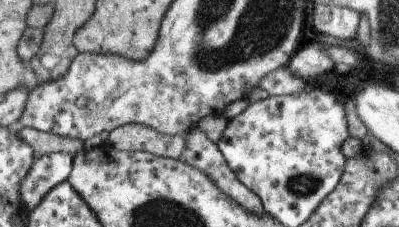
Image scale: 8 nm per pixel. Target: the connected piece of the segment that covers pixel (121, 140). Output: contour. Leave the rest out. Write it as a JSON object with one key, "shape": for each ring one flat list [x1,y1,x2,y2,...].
{"shape":[[125,124,112,129,107,143,116,150,143,150,156,156,178,159,185,149,184,133,166,136,141,124]]}

